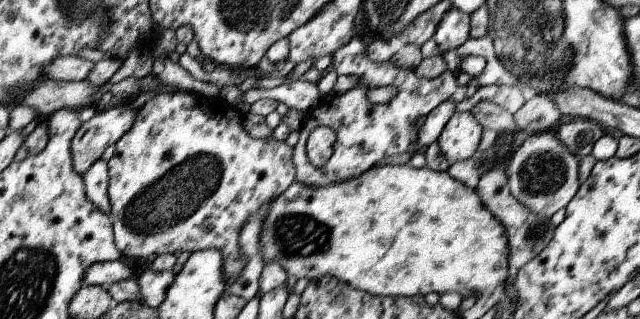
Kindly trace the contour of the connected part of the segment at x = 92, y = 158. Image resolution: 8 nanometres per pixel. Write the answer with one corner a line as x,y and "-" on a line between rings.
130,104
105,108
80,125
71,142
71,154
74,156
76,174
84,174
101,159
108,146
116,144
119,138
130,130
138,109

